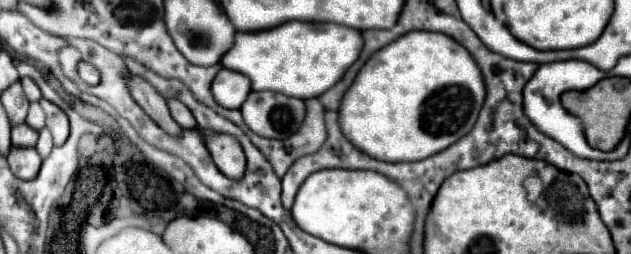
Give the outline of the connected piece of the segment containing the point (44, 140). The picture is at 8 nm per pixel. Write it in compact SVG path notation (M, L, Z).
M43 128L41 132L39 132L39 140L37 140L37 152L45 158L45 156L49 156L49 152L51 152L51 148L53 148L53 140L51 140L51 132L47 130L47 128Z

